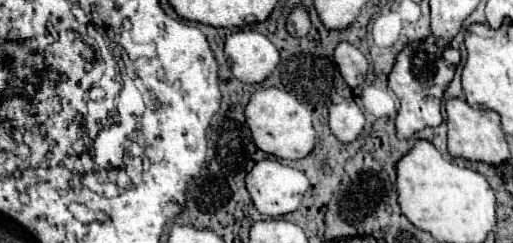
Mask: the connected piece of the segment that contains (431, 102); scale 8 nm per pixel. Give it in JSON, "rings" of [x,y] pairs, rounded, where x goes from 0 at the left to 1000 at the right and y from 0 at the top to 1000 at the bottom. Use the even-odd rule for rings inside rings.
{"rings":[[[828,165],[801,173],[782,206],[782,222],[774,230],[774,263],[766,272],[766,288],[758,305],[758,362],[770,379],[770,395],[782,420],[782,444],[778,444],[778,469],[770,494],[778,568],[797,576],[817,535],[825,535],[832,519],[856,519],[864,502],[860,412],[864,412],[864,387],[867,387],[875,337],[883,329],[895,247],[899,247],[899,230],[887,198],[875,189],[867,206],[856,206],[848,181],[836,181]]]}

